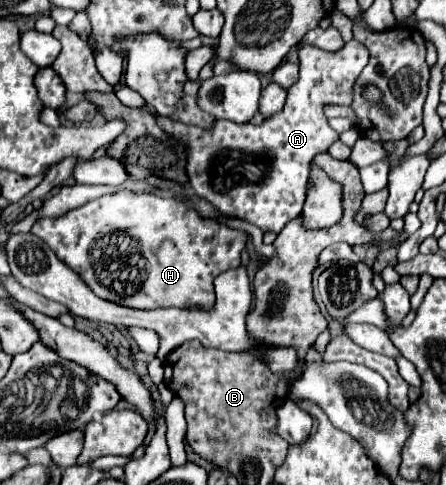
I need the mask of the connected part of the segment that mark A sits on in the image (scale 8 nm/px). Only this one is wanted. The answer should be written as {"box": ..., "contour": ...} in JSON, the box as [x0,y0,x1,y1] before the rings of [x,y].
{"box":[158,41,368,233],"contour":[[[348,41],[340,51],[322,51],[314,45],[306,45],[306,43],[298,43],[298,59],[300,59],[300,79],[288,89],[288,97],[286,97],[286,103],[284,103],[284,109],[274,113],[272,117],[268,117],[262,125],[252,125],[252,123],[244,123],[244,125],[238,125],[234,121],[218,121],[212,129],[198,129],[198,127],[186,127],[184,123],[172,123],[172,119],[166,119],[162,115],[158,115],[158,119],[162,119],[162,127],[166,127],[168,131],[174,131],[174,135],[182,135],[182,139],[186,139],[186,147],[190,147],[190,163],[188,163],[188,171],[190,171],[190,185],[194,189],[194,193],[198,197],[204,197],[206,201],[210,201],[214,207],[218,207],[224,215],[232,215],[232,217],[238,217],[238,219],[246,219],[250,221],[252,225],[256,225],[258,229],[262,229],[264,233],[266,231],[272,231],[272,233],[280,233],[282,227],[296,219],[300,213],[302,213],[302,205],[304,205],[304,199],[306,199],[306,183],[308,183],[308,163],[318,155],[318,153],[326,153],[328,147],[338,141],[338,133],[328,125],[328,119],[324,115],[324,107],[326,105],[352,105],[352,89],[354,89],[354,83],[360,75],[360,71],[366,67],[368,63],[368,51],[366,47],[362,47],[362,43],[354,43]]]}

